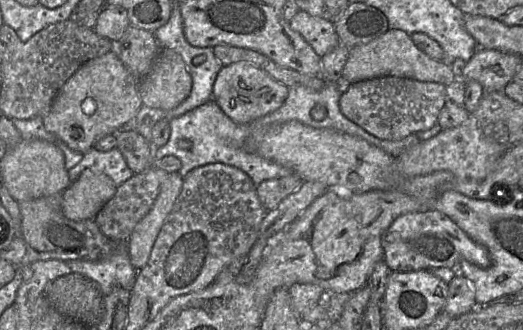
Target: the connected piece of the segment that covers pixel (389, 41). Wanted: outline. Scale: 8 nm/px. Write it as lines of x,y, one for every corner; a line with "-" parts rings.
392,28
368,43
353,47
349,52
342,72
344,85
381,76
396,76
424,82
437,82
446,86
455,80
450,65
444,61
430,58
415,45
409,34
403,30

